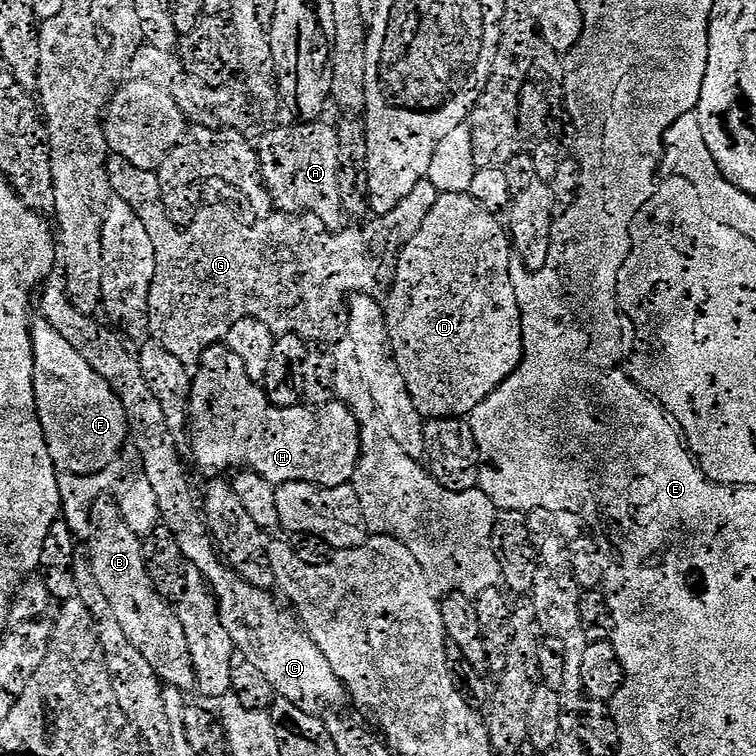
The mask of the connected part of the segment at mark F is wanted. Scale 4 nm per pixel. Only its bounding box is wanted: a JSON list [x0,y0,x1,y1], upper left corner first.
[32,330,129,476]

